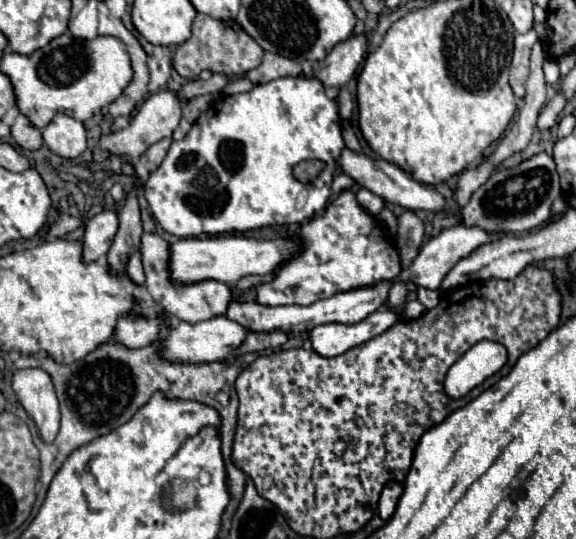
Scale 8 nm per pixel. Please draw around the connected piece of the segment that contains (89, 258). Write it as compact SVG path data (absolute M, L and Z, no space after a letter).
M104 210L102 214L94 216L84 230L82 238L82 260L84 262L102 262L106 258L106 252L112 244L112 238L118 230L118 216L114 212Z

